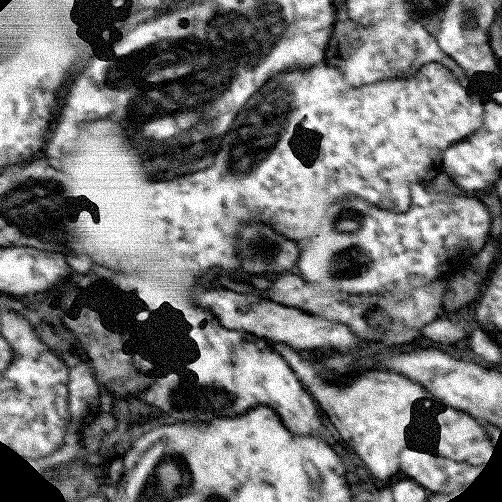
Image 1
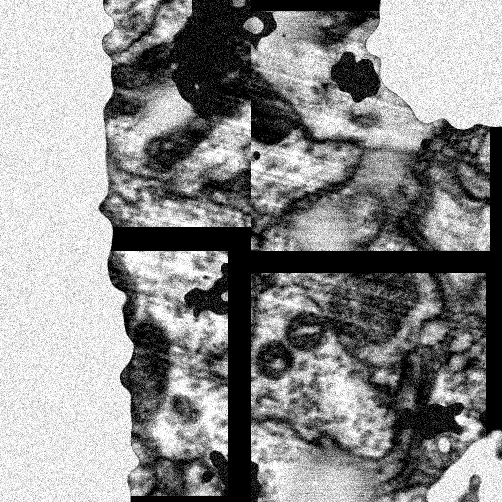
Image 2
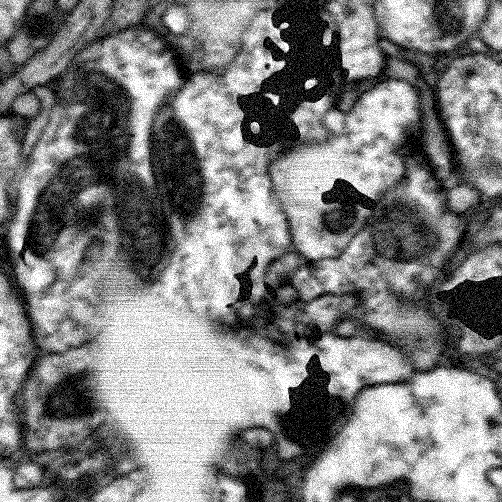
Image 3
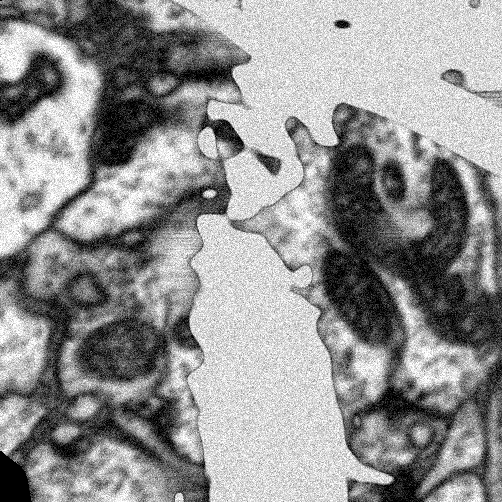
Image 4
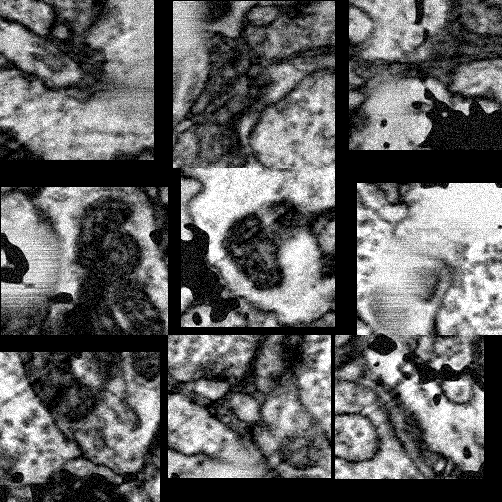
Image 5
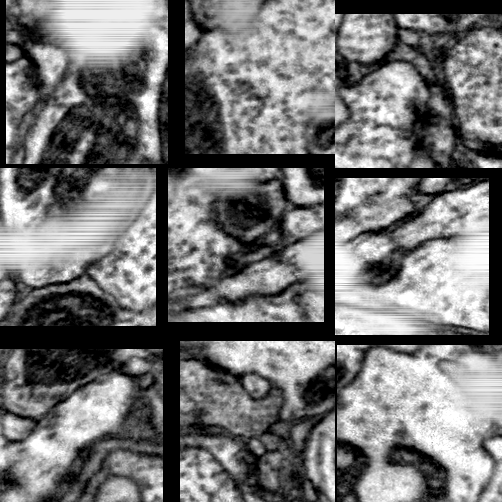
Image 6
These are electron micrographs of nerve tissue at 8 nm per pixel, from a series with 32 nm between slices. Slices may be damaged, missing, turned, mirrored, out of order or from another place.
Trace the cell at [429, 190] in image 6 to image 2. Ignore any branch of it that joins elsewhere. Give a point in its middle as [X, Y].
[433, 331]

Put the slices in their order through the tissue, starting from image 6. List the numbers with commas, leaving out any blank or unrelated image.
6, 1, 5, 3, 4, 2

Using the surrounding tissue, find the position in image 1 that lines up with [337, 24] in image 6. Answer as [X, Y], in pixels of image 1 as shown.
[458, 137]

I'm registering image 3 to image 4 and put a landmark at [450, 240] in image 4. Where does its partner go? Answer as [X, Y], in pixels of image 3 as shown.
[68, 175]

